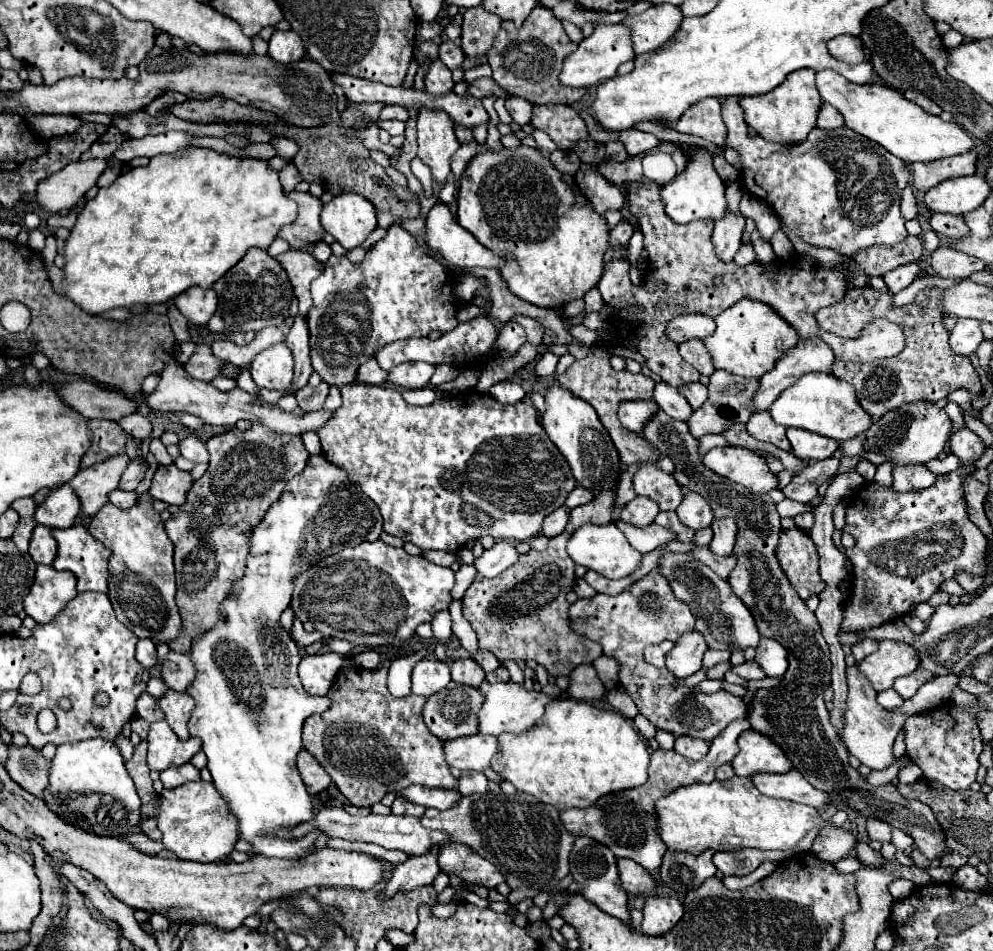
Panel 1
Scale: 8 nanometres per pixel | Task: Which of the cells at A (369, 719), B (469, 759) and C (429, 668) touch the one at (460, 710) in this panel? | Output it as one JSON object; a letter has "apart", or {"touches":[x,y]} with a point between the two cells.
{"A":{"touches":[426,724]},"B":{"touches":[461,736]},"C":{"touches":[440,689]}}

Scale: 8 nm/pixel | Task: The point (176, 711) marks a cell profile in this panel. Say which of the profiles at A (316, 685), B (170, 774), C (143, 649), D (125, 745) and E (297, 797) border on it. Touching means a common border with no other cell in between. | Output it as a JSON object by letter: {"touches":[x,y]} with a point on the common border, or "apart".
{"A":"apart","B":"apart","C":"apart","D":"apart","E":{"touches":[191,712]}}

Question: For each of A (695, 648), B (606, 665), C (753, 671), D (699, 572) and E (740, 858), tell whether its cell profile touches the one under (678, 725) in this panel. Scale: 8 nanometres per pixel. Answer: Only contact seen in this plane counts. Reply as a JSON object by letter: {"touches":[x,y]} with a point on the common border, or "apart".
{"A":{"touches":[672,673]},"B":{"touches":[617,661]},"C":"apart","D":{"touches":[676,596]},"E":"apart"}

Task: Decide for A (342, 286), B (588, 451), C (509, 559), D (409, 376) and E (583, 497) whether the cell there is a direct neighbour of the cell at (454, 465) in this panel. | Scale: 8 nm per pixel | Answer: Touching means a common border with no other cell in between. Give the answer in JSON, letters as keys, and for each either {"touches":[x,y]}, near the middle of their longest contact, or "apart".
{"A":{"touches":[347,384]},"B":{"touches":[558,450]},"C":{"touches":[507,539]},"D":{"touches":[393,386]},"E":{"touches":[568,494]}}

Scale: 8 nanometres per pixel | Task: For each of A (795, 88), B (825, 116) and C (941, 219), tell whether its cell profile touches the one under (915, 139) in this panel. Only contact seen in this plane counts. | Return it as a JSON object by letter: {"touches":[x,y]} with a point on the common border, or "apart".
{"A":{"touches":[817,88]},"B":{"touches":[836,110]},"C":"apart"}

